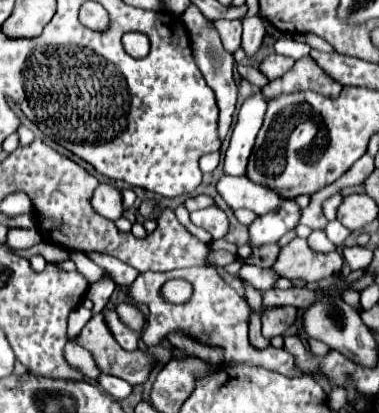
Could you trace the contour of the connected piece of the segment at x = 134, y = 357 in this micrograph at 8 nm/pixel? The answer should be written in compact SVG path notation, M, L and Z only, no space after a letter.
M102 313L92 315L92 319L84 325L80 335L76 337L76 343L86 347L88 351L92 351L92 355L94 355L94 359L96 359L96 363L98 363L102 373L108 373L108 375L114 375L114 377L122 377L130 385L142 385L148 379L148 375L154 369L154 365L156 365L156 357L148 349L126 351L120 345L116 345L116 339L112 337L112 331L108 329L108 325L104 325L104 315Z

